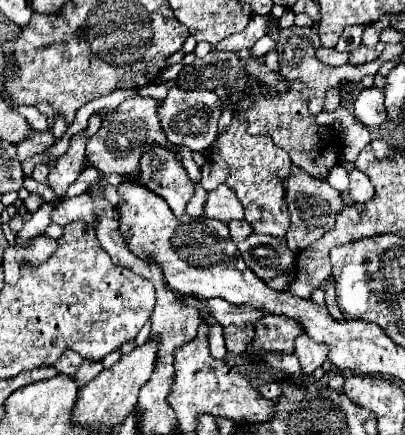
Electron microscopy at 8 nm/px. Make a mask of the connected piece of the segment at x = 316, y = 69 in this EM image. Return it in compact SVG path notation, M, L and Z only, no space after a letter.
M291 26L291 28L281 30L279 40L277 40L277 54L279 54L279 74L287 80L303 80L307 84L311 114L321 112L323 100L325 100L329 88L337 88L345 82L359 84L363 80L363 76L375 76L377 68L381 66L381 60L371 60L363 66L353 66L353 64L327 66L327 64L319 62L319 58L315 56L315 48L311 44L311 28L299 28L299 26Z

